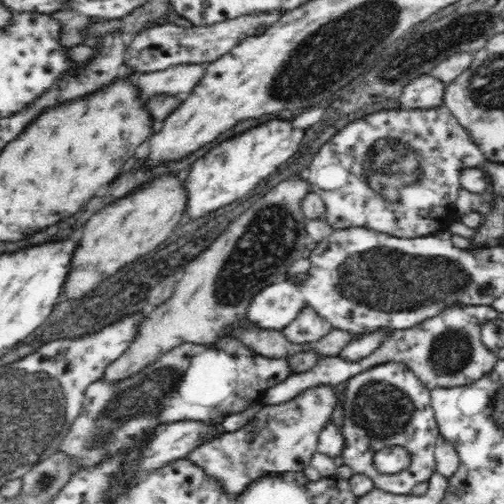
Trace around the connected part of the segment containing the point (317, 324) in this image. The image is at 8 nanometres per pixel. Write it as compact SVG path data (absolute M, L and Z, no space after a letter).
M304 305L297 317L281 331L288 341L296 344L316 342L326 336L333 326L312 307Z

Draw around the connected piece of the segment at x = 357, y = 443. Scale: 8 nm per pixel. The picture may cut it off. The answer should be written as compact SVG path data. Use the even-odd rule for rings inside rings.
M387 361L386 364L376 364L373 368L359 373L346 380L346 400L344 400L344 424L340 430L343 436L342 458L344 464L350 466L354 473L369 476L376 488L390 492L395 496L412 495L416 484L426 482L437 472L434 448L440 431L431 407L430 390L414 375L414 370L408 364L397 361ZM386 446L400 446L410 454L410 466L398 474L382 474L374 465L374 454Z

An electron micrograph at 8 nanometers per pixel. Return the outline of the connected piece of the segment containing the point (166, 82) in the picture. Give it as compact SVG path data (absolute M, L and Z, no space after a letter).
M197 64L174 65L154 73L137 74L133 78L140 90L140 98L148 100L152 95L191 93L204 77L204 69Z

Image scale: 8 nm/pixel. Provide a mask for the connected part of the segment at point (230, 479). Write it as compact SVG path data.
M334 385L312 387L285 403L264 405L246 426L204 442L186 458L206 471L210 478L218 479L222 490L231 496L240 495L250 484L268 476L301 474L311 465L311 458L317 451L318 434L331 422L330 416L338 404L335 390Z

